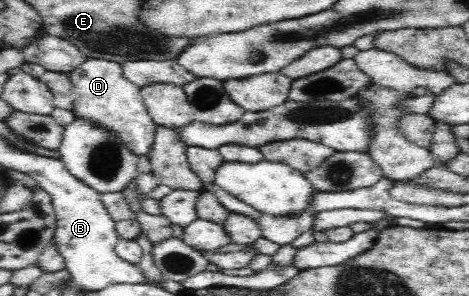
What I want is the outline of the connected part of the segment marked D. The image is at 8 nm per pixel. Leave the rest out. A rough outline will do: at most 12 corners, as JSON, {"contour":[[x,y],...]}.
{"contour":[[114,61],[68,74],[75,117],[118,134],[139,155],[157,124]]}

